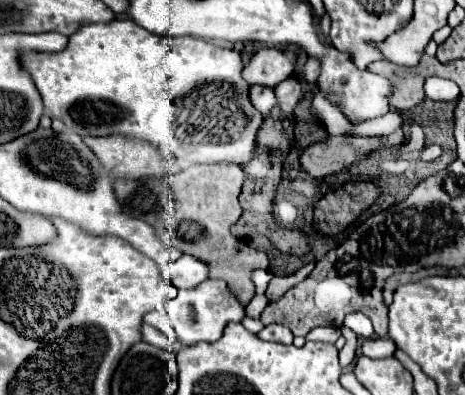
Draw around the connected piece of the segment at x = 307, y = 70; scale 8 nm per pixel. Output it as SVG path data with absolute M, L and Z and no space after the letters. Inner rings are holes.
M309 59L309 61L305 63L305 67L303 67L301 71L297 71L295 75L305 77L307 81L315 81L315 79L319 77L319 61L317 61L317 59Z

